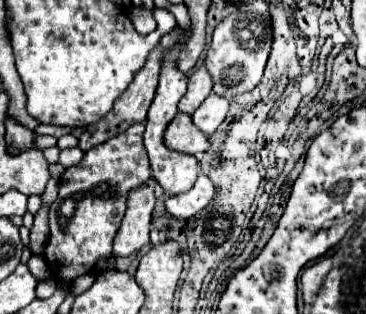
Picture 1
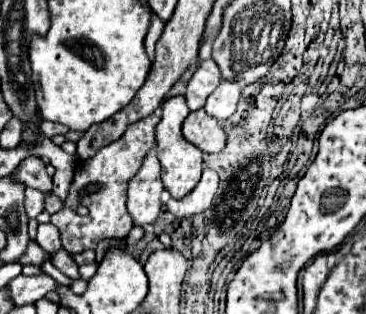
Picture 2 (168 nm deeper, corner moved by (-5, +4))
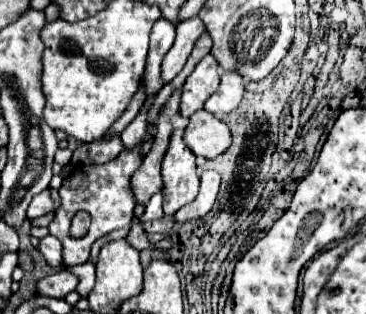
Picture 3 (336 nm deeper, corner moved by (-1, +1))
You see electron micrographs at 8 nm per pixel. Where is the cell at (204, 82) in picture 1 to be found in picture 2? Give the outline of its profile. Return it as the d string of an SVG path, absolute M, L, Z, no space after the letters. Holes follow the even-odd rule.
M212 58L200 62L196 72L194 72L194 76L188 82L188 90L186 90L186 104L188 104L188 108L192 112L200 110L204 106L206 98L216 90L220 80L222 80L222 76L220 76L218 64Z

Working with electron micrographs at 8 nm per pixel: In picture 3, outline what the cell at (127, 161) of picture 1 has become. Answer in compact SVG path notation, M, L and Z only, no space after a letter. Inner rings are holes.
M138 143L132 149L122 149L120 155L108 163L102 165L90 165L90 167L76 167L62 183L60 187L60 197L62 197L62 207L56 211L54 221L48 225L50 233L54 237L58 237L62 241L62 259L64 265L78 265L78 263L86 263L90 257L90 247L96 239L100 239L102 235L114 231L114 229L124 229L130 227L132 219L134 219L134 193L130 189L130 177L132 173L140 167L142 163L142 155L140 155L140 147L144 143ZM78 211L88 211L92 217L90 229L84 237L72 237L70 235L70 221Z

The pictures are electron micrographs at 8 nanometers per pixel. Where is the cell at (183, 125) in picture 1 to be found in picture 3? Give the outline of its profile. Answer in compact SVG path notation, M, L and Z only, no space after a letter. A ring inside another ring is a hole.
M196 111L184 131L184 143L194 155L214 159L230 147L230 129L224 121L216 119L208 111Z

